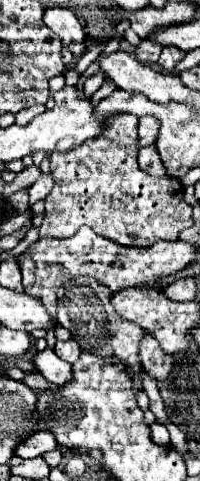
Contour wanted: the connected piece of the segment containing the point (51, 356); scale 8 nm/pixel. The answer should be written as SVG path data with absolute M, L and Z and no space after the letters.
M46 347L44 351L38 351L34 355L32 363L44 375L44 379L54 385L66 385L66 381L70 381L70 367L72 365L62 361L50 347Z

